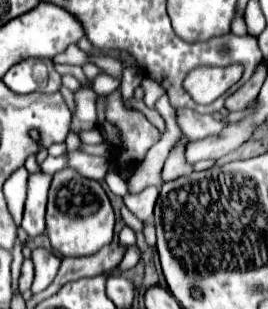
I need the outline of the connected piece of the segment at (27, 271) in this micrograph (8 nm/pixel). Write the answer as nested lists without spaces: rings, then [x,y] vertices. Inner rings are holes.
[[[24,259],[24,263],[22,263],[22,273],[20,273],[20,281],[18,281],[20,293],[24,293],[26,289],[30,289],[32,279],[34,279],[34,265],[32,265],[30,259]]]

